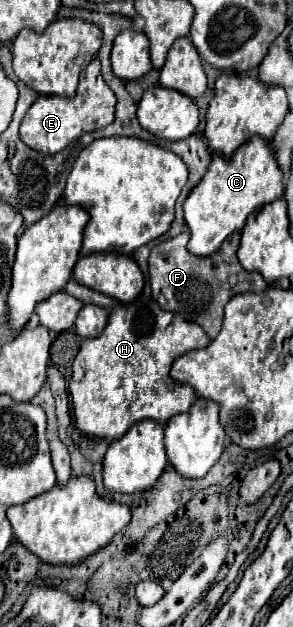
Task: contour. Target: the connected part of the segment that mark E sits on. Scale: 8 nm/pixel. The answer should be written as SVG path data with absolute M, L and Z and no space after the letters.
M94 58L84 74L80 76L78 90L72 98L60 98L60 96L38 96L38 100L30 106L26 112L22 126L20 126L20 140L42 154L56 154L64 150L68 144L76 142L82 134L100 130L108 126L114 120L116 110L116 96L104 82L100 74L100 60Z

